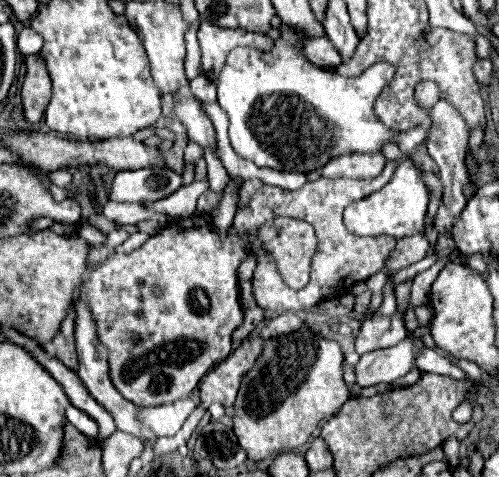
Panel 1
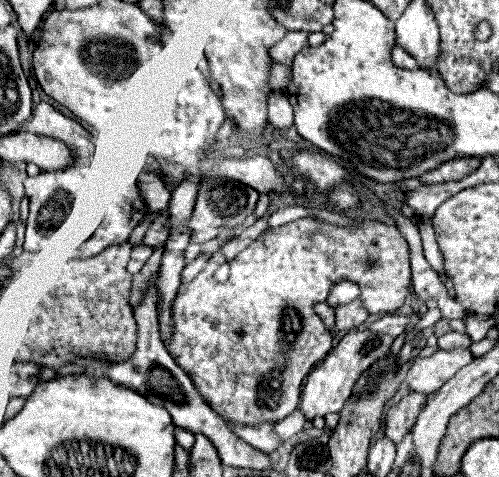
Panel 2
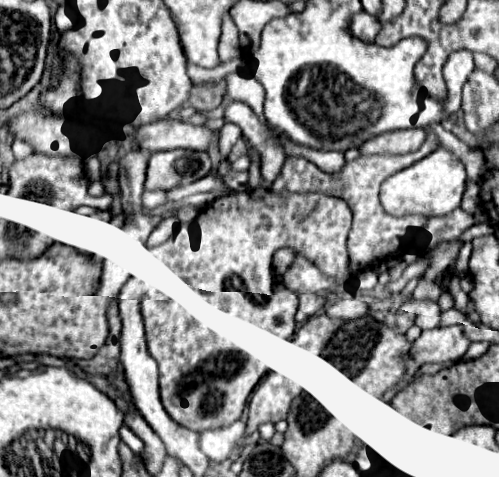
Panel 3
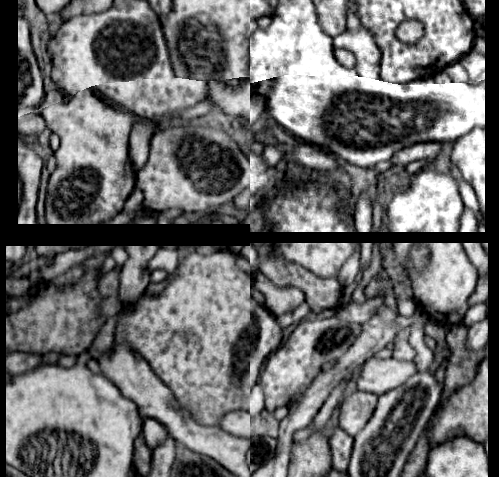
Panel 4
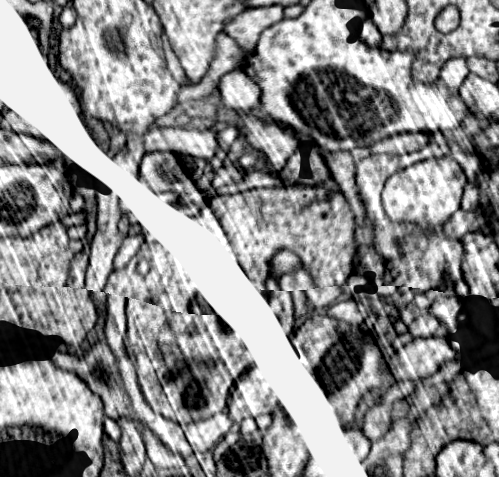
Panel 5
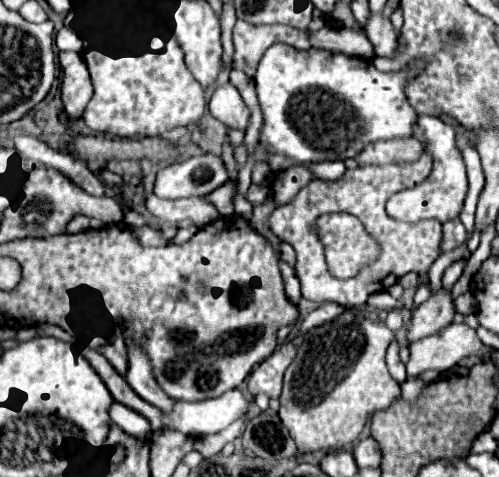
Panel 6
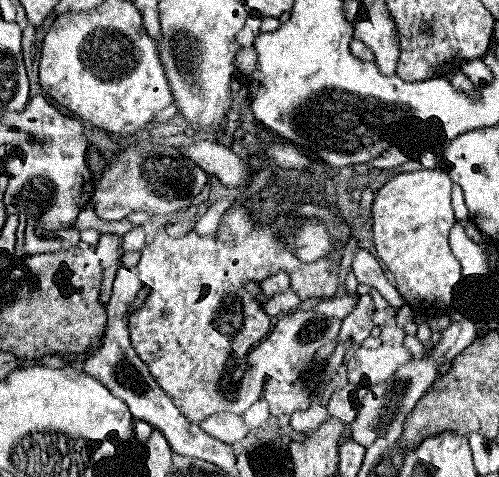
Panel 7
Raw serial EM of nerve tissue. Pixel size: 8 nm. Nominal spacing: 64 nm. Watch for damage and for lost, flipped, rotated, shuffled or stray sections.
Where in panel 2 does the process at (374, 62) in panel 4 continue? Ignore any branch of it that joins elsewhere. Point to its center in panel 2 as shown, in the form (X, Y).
(418, 32)

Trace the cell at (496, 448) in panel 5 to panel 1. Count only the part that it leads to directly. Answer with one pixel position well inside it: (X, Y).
(440, 474)

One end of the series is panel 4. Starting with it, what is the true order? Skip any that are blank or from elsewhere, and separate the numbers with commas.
4, 7, 2, 5, 3, 1, 6

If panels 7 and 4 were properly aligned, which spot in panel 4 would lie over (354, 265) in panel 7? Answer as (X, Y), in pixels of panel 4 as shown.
(369, 274)

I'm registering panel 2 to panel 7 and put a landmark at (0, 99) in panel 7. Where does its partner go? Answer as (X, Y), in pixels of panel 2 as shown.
(5, 109)

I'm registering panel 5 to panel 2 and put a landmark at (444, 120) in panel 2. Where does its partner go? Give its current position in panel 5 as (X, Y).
(401, 98)

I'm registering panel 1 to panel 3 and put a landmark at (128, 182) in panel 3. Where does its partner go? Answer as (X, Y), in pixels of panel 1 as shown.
(93, 196)

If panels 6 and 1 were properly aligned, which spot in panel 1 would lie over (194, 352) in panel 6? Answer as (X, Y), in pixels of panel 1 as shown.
(148, 355)

